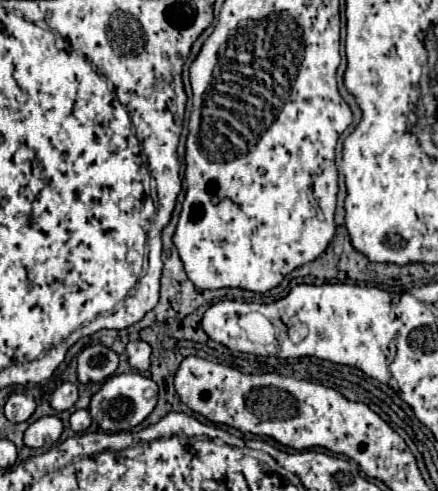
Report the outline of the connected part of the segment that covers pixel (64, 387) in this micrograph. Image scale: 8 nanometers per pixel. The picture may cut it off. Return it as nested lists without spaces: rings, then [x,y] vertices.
[[[61,383],[53,391],[49,403],[51,403],[51,407],[55,411],[67,411],[67,409],[71,409],[75,405],[75,401],[77,401],[77,385],[73,385],[73,383]]]

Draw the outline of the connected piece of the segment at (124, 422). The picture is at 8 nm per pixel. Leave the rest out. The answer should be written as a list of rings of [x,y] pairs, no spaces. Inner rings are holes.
[[[123,373],[109,377],[101,389],[91,397],[89,413],[91,419],[105,431],[129,431],[139,425],[157,403],[157,385],[141,373]]]

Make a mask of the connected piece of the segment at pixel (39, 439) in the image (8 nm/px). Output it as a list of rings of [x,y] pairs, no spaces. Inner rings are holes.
[[[41,417],[37,421],[33,421],[25,435],[23,435],[23,443],[27,447],[33,447],[33,449],[41,449],[41,447],[49,447],[49,445],[55,445],[61,437],[61,431],[63,431],[63,423],[59,417]]]

